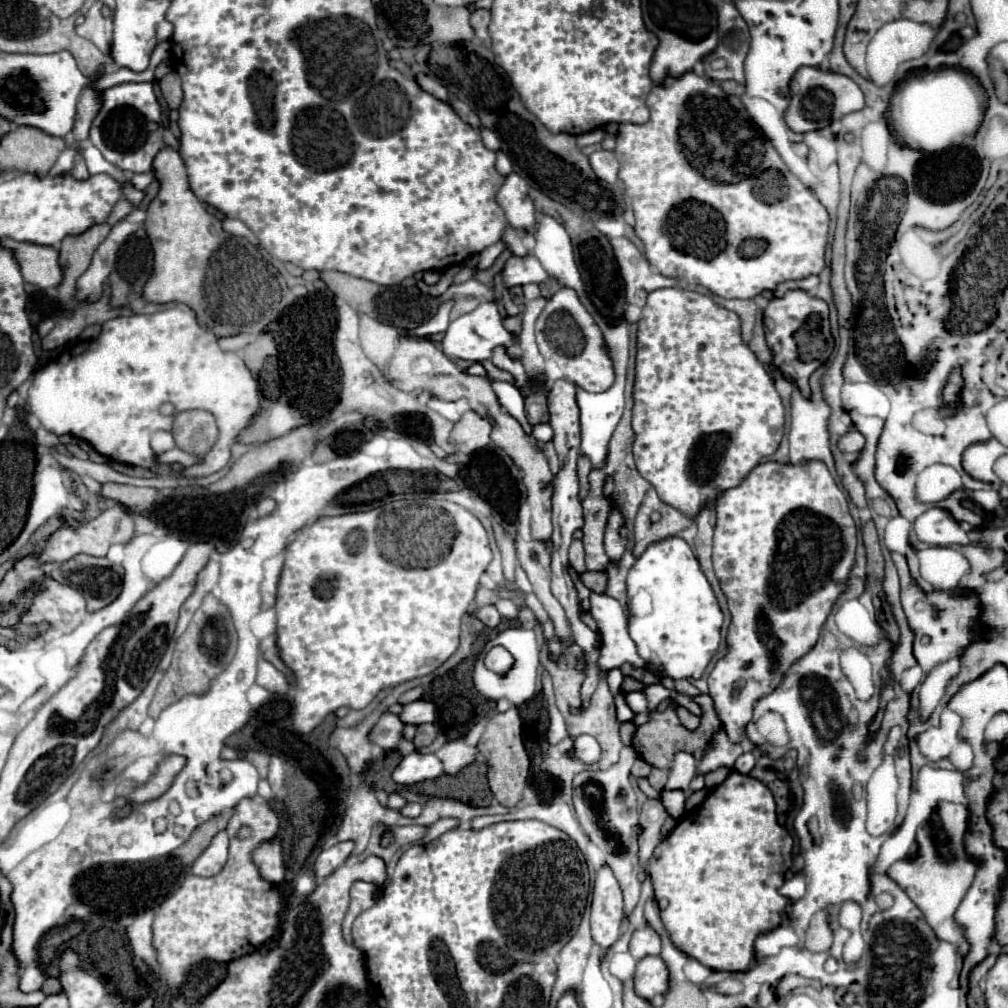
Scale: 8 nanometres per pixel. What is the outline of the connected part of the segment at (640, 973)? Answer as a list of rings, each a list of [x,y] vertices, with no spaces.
[[[659,956],[643,958],[635,970],[635,992],[645,998],[653,1000],[655,996],[663,996],[669,988],[669,970]]]

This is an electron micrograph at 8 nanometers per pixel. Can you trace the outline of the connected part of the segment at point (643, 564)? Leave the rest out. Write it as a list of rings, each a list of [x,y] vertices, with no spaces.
[[[669,536],[647,546],[647,550],[637,558],[627,576],[627,606],[629,606],[629,636],[633,638],[639,656],[647,662],[647,670],[657,676],[669,676],[673,680],[687,678],[699,680],[709,666],[711,658],[717,654],[721,644],[723,612],[719,608],[717,596],[703,574],[691,546],[679,538]]]

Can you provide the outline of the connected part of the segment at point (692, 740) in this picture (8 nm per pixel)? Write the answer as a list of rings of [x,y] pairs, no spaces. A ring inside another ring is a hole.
[[[705,694],[697,696],[695,698],[701,708],[703,708],[703,716],[701,716],[701,726],[695,730],[695,732],[689,732],[685,730],[681,724],[679,724],[679,718],[675,716],[673,712],[673,706],[667,708],[665,712],[651,712],[651,722],[643,724],[637,728],[635,732],[635,738],[633,738],[633,748],[637,750],[637,754],[651,766],[655,768],[661,768],[661,770],[669,770],[671,766],[671,760],[673,760],[673,754],[677,750],[687,750],[689,754],[695,756],[695,760],[701,760],[709,742],[713,740],[713,734],[717,734],[717,730],[721,730],[721,722],[713,710],[713,700]]]

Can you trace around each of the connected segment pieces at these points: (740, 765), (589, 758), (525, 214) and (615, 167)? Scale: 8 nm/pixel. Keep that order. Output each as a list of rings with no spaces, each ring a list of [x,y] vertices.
[[[749,750],[749,752],[745,752],[745,754],[741,754],[741,756],[737,758],[737,762],[735,762],[733,770],[741,772],[741,774],[749,774],[753,766],[755,766],[755,756],[753,756],[753,752]]]
[[[581,734],[575,738],[575,746],[573,746],[573,754],[585,762],[585,764],[595,764],[601,758],[601,746],[599,742],[589,736],[589,734]]]
[[[517,172],[505,176],[505,184],[497,192],[497,202],[505,210],[507,222],[517,230],[531,230],[537,218],[533,202],[527,192],[529,184]]]
[[[597,150],[589,156],[589,162],[593,166],[593,172],[609,182],[609,184],[615,184],[617,182],[617,172],[619,172],[619,162],[615,158],[613,152],[607,152],[607,150]]]

